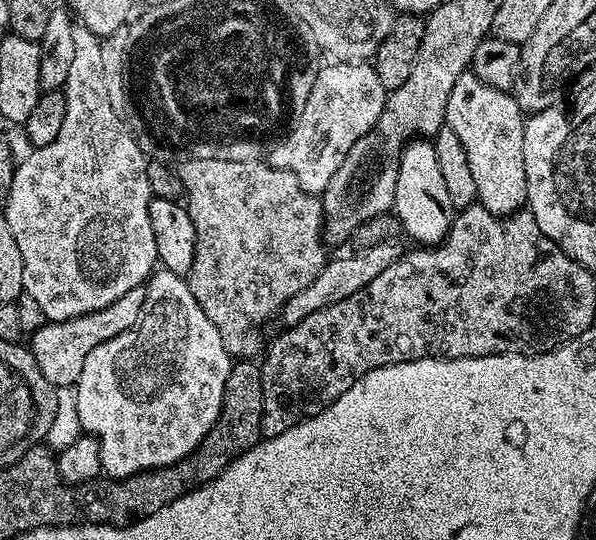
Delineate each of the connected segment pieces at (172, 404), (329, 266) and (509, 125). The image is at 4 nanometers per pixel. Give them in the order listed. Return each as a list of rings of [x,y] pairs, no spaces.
[[[163,267],[153,271],[146,281],[146,302],[142,302],[142,314],[138,314],[138,322],[130,326],[130,330],[118,334],[118,338],[110,338],[110,342],[94,346],[94,350],[86,354],[86,366],[82,366],[82,374],[74,385],[78,422],[81,429],[100,447],[100,467],[103,475],[114,480],[124,480],[128,476],[138,475],[139,472],[150,472],[153,468],[165,468],[176,464],[179,460],[186,459],[191,452],[195,452],[220,418],[220,411],[224,408],[226,378],[230,378],[233,363],[233,357],[228,355],[226,346],[222,346],[222,334],[218,334],[214,322],[210,322],[210,318],[202,314],[202,306],[194,302],[194,294],[190,294],[187,279]]]
[[[394,240],[378,242],[378,246],[355,249],[351,253],[353,256],[340,256],[337,260],[329,259],[318,274],[318,278],[314,278],[314,282],[310,282],[310,286],[306,286],[306,290],[298,290],[298,294],[294,294],[294,298],[290,298],[290,302],[284,305],[282,317],[284,316],[285,321],[283,323],[291,326],[302,322],[310,314],[331,304],[337,304],[344,298],[350,298],[358,290],[370,286],[370,282],[374,282],[374,278],[378,278],[378,274],[382,274],[382,270],[388,269],[393,262],[398,262],[398,258],[402,254],[400,246]]]
[[[465,70],[454,82],[446,102],[444,123],[458,134],[466,150],[470,171],[474,174],[477,201],[495,216],[511,216],[526,204],[525,119],[525,113],[516,105],[515,95],[486,86],[486,82],[479,80],[470,70]]]

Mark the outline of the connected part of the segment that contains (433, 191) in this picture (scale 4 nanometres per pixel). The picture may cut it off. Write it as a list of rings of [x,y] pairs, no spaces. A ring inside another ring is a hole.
[[[416,138],[405,143],[400,154],[400,165],[396,171],[396,189],[392,203],[394,214],[400,219],[400,227],[416,239],[420,246],[436,246],[452,229],[454,209],[446,182],[438,167],[438,158],[428,138]]]

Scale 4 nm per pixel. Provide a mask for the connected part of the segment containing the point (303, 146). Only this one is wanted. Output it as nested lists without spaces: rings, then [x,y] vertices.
[[[328,62],[324,69],[316,72],[314,82],[310,86],[310,98],[306,98],[299,105],[301,108],[295,113],[294,123],[287,129],[286,135],[277,140],[267,153],[267,163],[282,170],[290,170],[290,174],[298,178],[298,186],[302,186],[302,190],[322,194],[326,186],[330,186],[330,178],[334,178],[346,154],[350,154],[350,146],[354,146],[358,138],[362,138],[376,126],[384,109],[385,99],[386,91],[382,83],[378,82],[378,75],[371,63]]]

